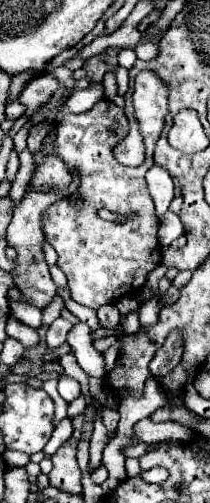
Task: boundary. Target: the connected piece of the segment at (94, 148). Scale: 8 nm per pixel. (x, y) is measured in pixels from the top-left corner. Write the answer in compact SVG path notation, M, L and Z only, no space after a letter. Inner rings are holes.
M143 70L135 78L133 108L139 132L145 144L145 160L137 168L117 166L113 158L113 144L121 142L127 134L127 118L123 108L111 100L97 102L89 112L69 114L53 124L55 152L65 162L69 172L79 172L79 198L81 206L69 206L67 200L55 202L43 212L43 234L57 252L57 266L69 280L71 298L83 306L97 310L99 306L113 304L117 298L135 294L147 280L147 274L161 264L161 244L157 240L157 214L153 198L147 192L145 172L154 165L154 148L159 140L165 116L169 112L167 86L153 72ZM101 208L127 216L125 224L105 222L97 216Z

